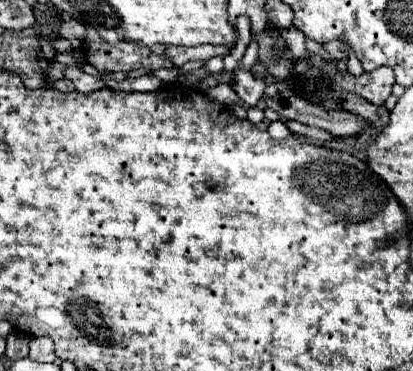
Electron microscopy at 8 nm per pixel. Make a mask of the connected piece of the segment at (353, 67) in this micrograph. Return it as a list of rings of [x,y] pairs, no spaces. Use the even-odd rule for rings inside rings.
[[[341,39],[340,42],[345,44],[348,47],[348,49],[351,50],[348,51],[348,61],[347,61],[348,71],[354,76],[361,75],[364,72],[364,70],[362,68],[360,61],[357,59],[355,53],[353,53],[351,45],[349,45],[349,43],[345,41],[345,39]]]

